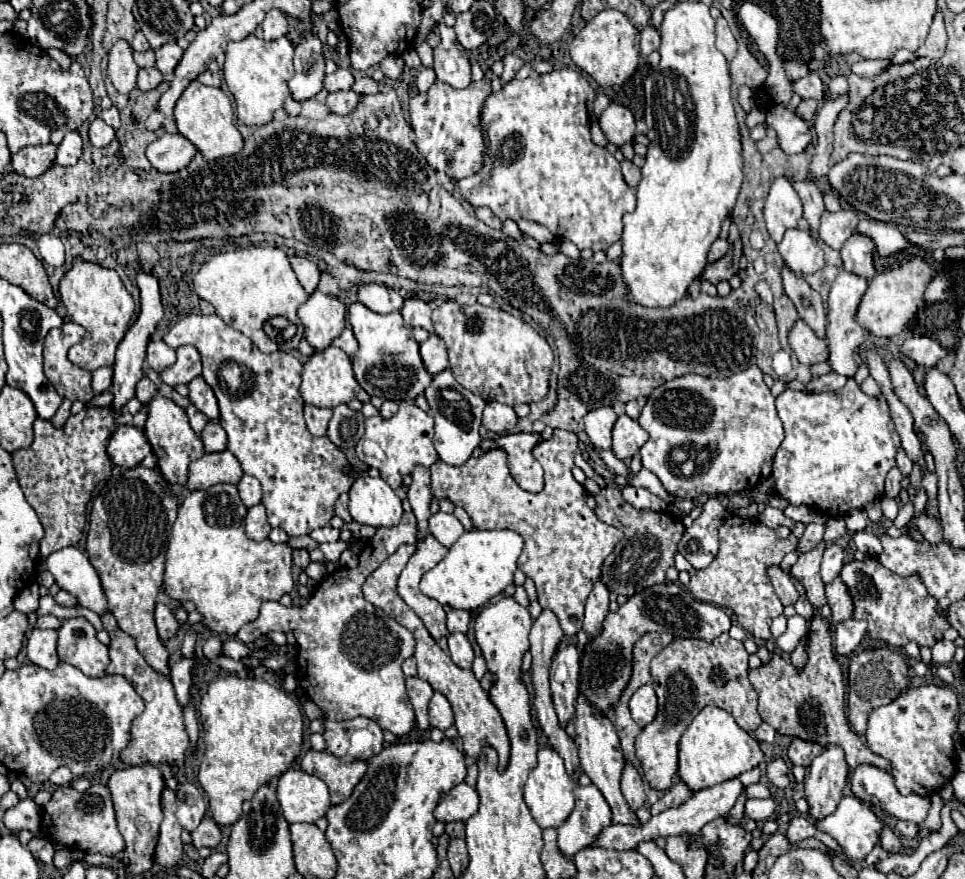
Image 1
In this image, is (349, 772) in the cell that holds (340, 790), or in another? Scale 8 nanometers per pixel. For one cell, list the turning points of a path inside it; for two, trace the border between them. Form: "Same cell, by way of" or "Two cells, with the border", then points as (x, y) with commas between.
Same cell, by way of (344, 779)

